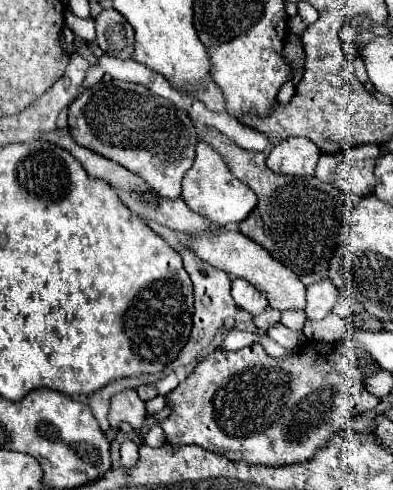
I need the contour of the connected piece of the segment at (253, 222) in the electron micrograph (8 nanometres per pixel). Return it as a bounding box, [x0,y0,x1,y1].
[202,127,348,277]

